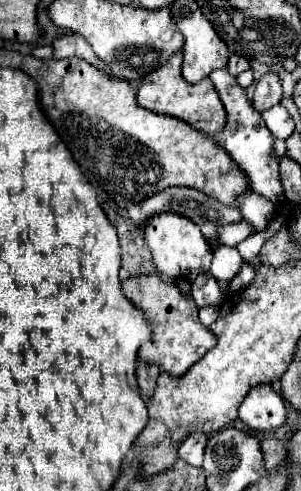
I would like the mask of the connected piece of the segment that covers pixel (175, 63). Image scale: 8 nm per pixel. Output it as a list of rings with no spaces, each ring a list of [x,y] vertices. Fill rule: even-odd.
[[[177,52],[161,68],[147,74],[147,78],[139,86],[137,102],[151,112],[179,118],[179,120],[191,124],[195,130],[211,136],[211,138],[219,136],[223,132],[225,110],[223,110],[223,104],[217,96],[217,90],[209,78],[203,78],[197,84],[187,84],[185,78],[181,76],[181,60],[183,60],[183,56],[181,56],[181,52]]]

